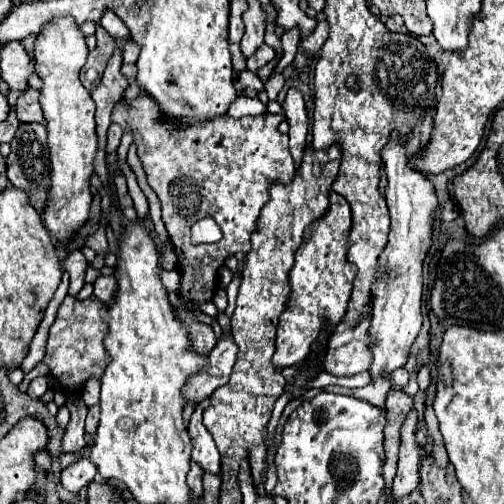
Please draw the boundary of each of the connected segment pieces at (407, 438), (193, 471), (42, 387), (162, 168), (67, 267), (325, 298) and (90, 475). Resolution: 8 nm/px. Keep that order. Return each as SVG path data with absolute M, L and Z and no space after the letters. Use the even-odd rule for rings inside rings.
M412 408L400 428L400 458L398 458L398 472L394 476L392 484L392 496L404 498L414 488L418 488L418 468L420 468L420 444L416 442L416 430L418 430L418 416Z
M192 462L192 466L190 466L186 482L188 482L188 488L192 490L192 496L200 498L202 496L202 468L196 462Z
M40 376L40 378L34 378L28 386L28 396L30 398L40 398L42 394L46 392L46 378Z
M144 90L134 100L122 98L116 110L112 110L112 122L124 132L132 132L148 184L162 204L162 220L176 250L178 272L182 276L180 298L192 310L212 300L218 268L224 258L250 250L250 236L256 230L260 208L268 202L268 182L280 180L288 184L296 174L288 150L288 134L278 130L282 120L282 114L270 112L238 120L224 114L208 122L196 122L196 126L184 126L184 130L172 134L160 122L160 106ZM204 216L214 218L222 230L222 240L214 244L192 244L190 228Z
M74 250L68 254L68 256L62 260L63 270L69 272L70 284L68 289L68 294L71 296L76 296L85 284L85 274L88 267L87 261L80 250Z
M330 192L328 200L330 206L326 214L304 230L304 240L294 254L296 262L290 270L290 302L286 302L286 308L280 314L276 352L272 358L276 368L302 366L310 356L308 352L312 352L312 342L316 342L318 334L324 330L324 324L328 322L326 328L332 330L346 314L346 304L356 276L356 268L346 260L352 214L348 202L340 194Z
M80 458L76 464L72 464L70 468L66 468L60 474L60 482L68 492L80 492L88 482L94 480L96 476L96 466L92 466L90 460Z

